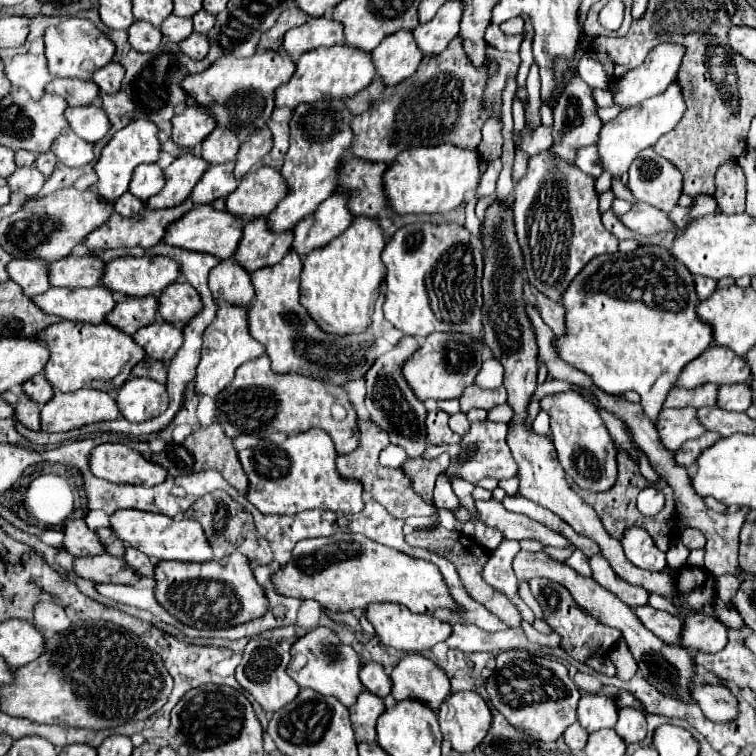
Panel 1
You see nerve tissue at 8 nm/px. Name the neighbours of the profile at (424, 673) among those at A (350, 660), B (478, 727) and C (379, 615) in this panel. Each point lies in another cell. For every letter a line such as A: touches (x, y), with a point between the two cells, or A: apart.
A: apart
B: touches (444, 701)
C: touches (413, 652)

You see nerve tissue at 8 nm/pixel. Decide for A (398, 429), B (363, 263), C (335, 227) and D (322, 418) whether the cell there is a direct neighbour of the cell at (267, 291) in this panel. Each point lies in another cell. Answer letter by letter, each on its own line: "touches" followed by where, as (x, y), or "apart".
A: touches (370, 367)
B: touches (312, 317)
C: touches (296, 252)
D: touches (300, 374)

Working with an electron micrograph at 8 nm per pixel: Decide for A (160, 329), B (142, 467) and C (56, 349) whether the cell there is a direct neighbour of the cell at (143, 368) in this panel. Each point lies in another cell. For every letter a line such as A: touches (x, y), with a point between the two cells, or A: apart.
A: touches (157, 358)
B: apart
C: touches (136, 364)

